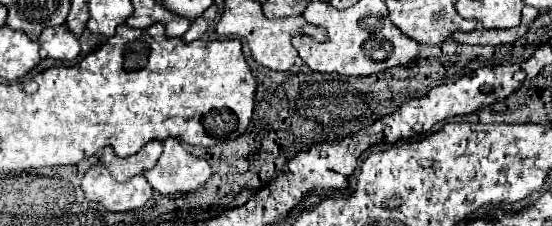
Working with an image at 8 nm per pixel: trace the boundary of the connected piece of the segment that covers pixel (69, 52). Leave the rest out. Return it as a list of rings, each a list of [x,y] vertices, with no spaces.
[[[66,25],[44,29],[38,43],[42,51],[52,59],[72,61],[80,55],[80,41]]]

